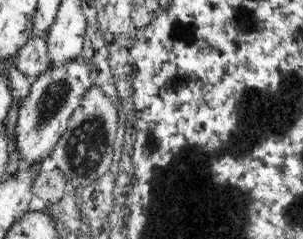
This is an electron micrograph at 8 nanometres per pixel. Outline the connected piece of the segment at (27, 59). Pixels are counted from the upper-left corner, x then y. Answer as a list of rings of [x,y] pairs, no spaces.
[[[39,35],[31,36],[17,52],[17,68],[21,73],[25,74],[29,81],[35,82],[40,74],[49,70],[50,57],[48,56],[49,49],[47,48],[47,36]]]

